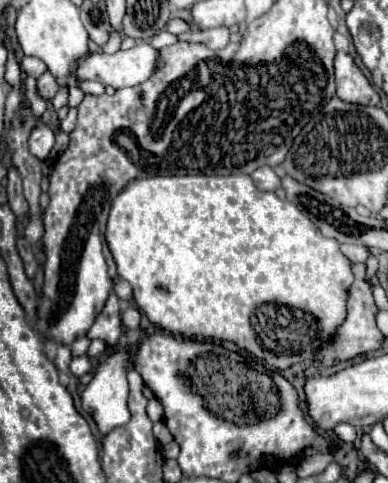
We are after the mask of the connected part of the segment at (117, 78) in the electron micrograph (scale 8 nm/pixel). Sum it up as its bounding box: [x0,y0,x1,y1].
[76,41,162,89]

